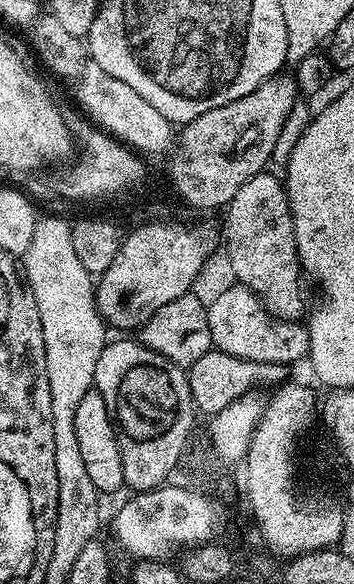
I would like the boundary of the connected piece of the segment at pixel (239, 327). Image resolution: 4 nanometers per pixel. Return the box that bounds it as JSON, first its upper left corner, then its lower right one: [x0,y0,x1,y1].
[206,286,310,365]

